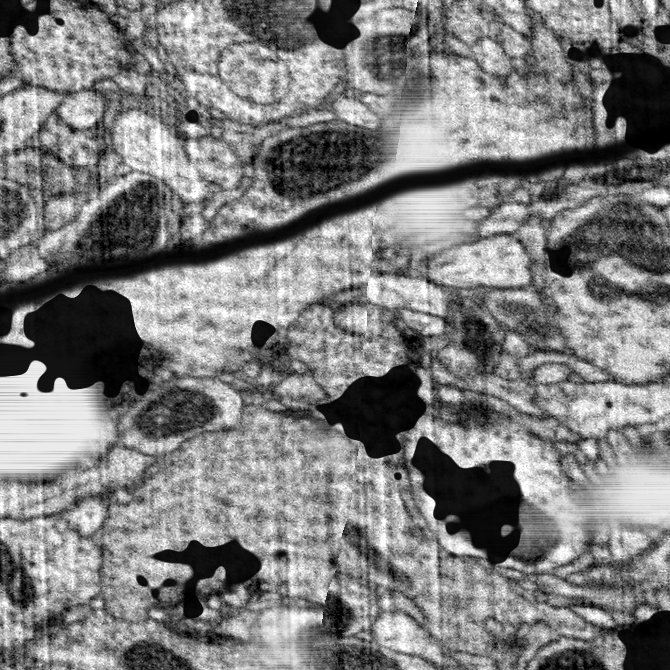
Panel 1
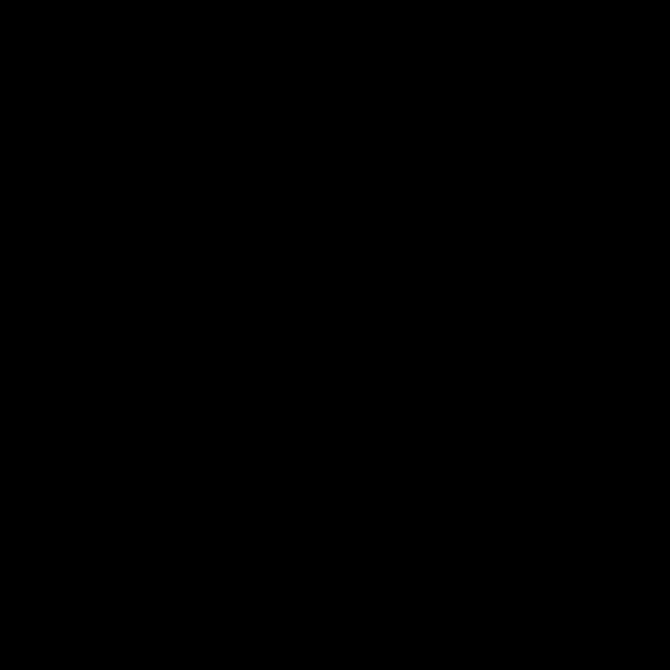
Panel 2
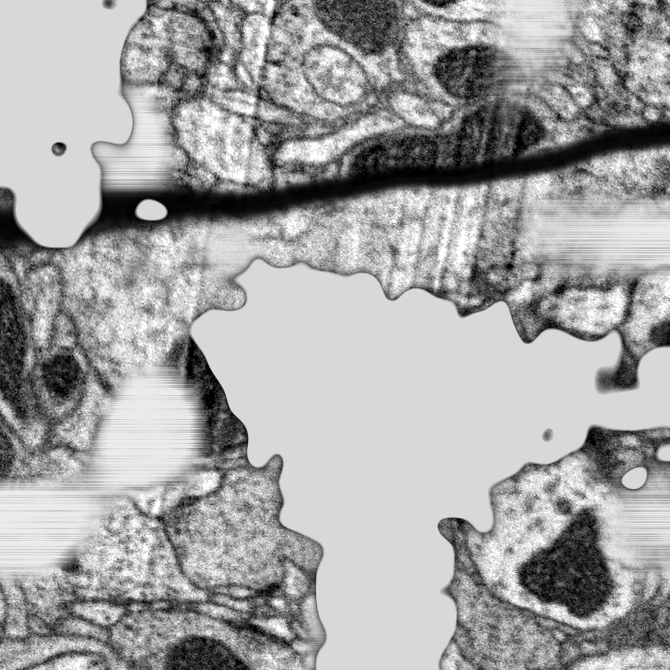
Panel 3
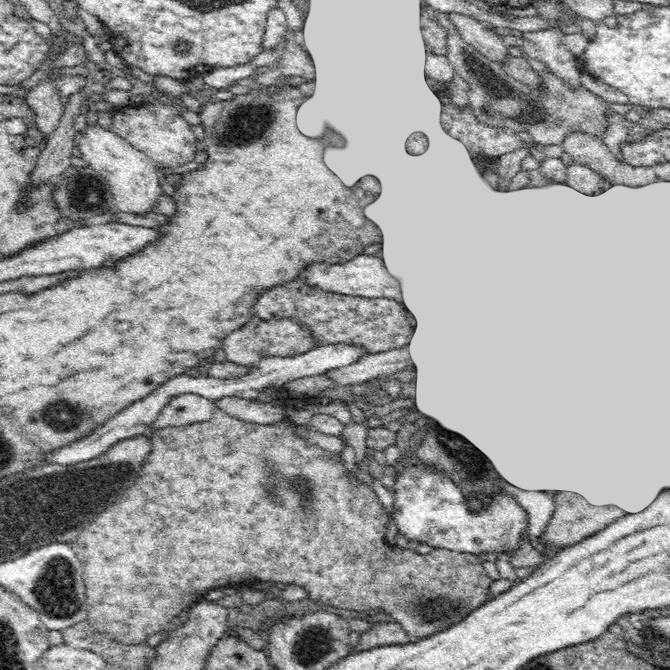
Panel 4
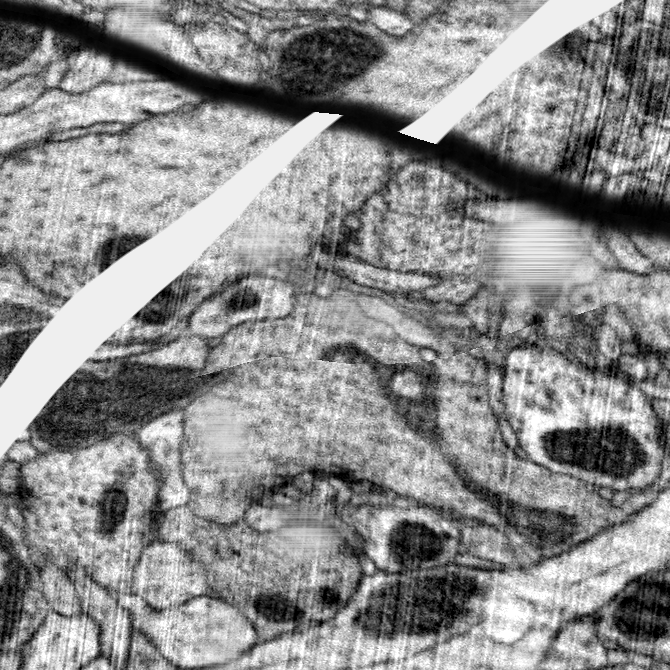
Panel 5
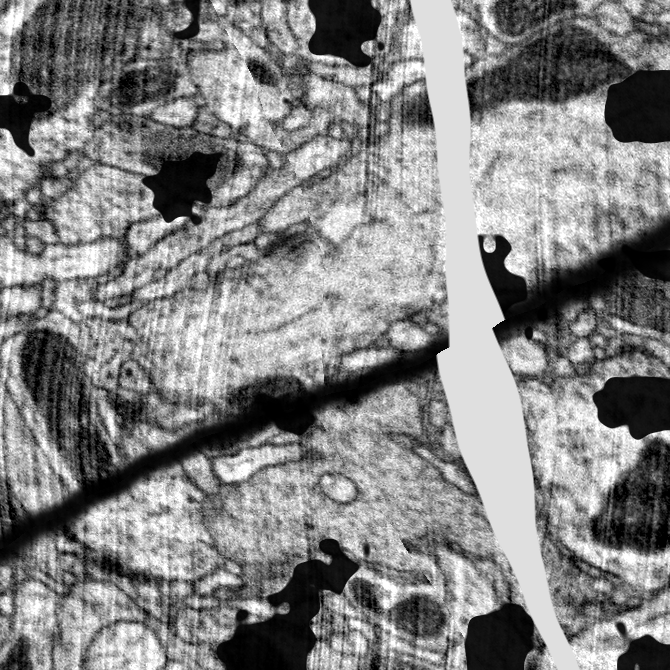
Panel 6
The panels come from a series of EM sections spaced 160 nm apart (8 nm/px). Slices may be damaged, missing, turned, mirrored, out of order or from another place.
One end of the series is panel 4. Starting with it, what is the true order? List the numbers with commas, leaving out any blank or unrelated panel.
4, 5, 1, 3, 6

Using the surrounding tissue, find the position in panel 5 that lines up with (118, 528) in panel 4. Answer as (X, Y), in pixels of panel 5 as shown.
(206, 393)

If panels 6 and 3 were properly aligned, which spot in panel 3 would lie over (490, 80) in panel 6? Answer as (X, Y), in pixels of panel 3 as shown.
(444, 158)

